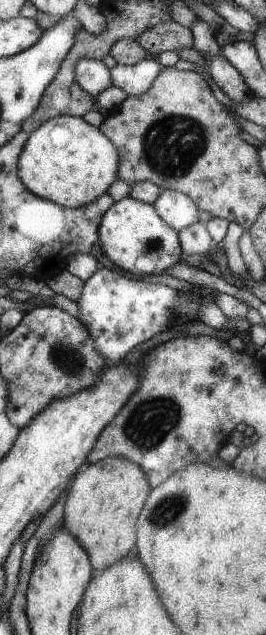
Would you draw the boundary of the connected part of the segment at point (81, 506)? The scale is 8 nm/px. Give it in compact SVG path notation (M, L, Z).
M120 457L84 464L73 476L63 504L63 528L77 539L96 572L126 557L136 544L137 518L150 489L141 467Z

